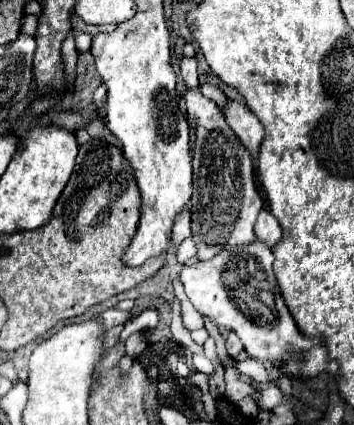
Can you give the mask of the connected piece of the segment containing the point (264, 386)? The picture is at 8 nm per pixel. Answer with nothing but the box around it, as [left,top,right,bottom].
[252,381,284,409]

